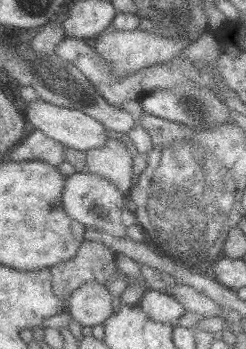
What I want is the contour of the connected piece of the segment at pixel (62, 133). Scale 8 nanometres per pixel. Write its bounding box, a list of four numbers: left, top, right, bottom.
[26,97,111,152]

